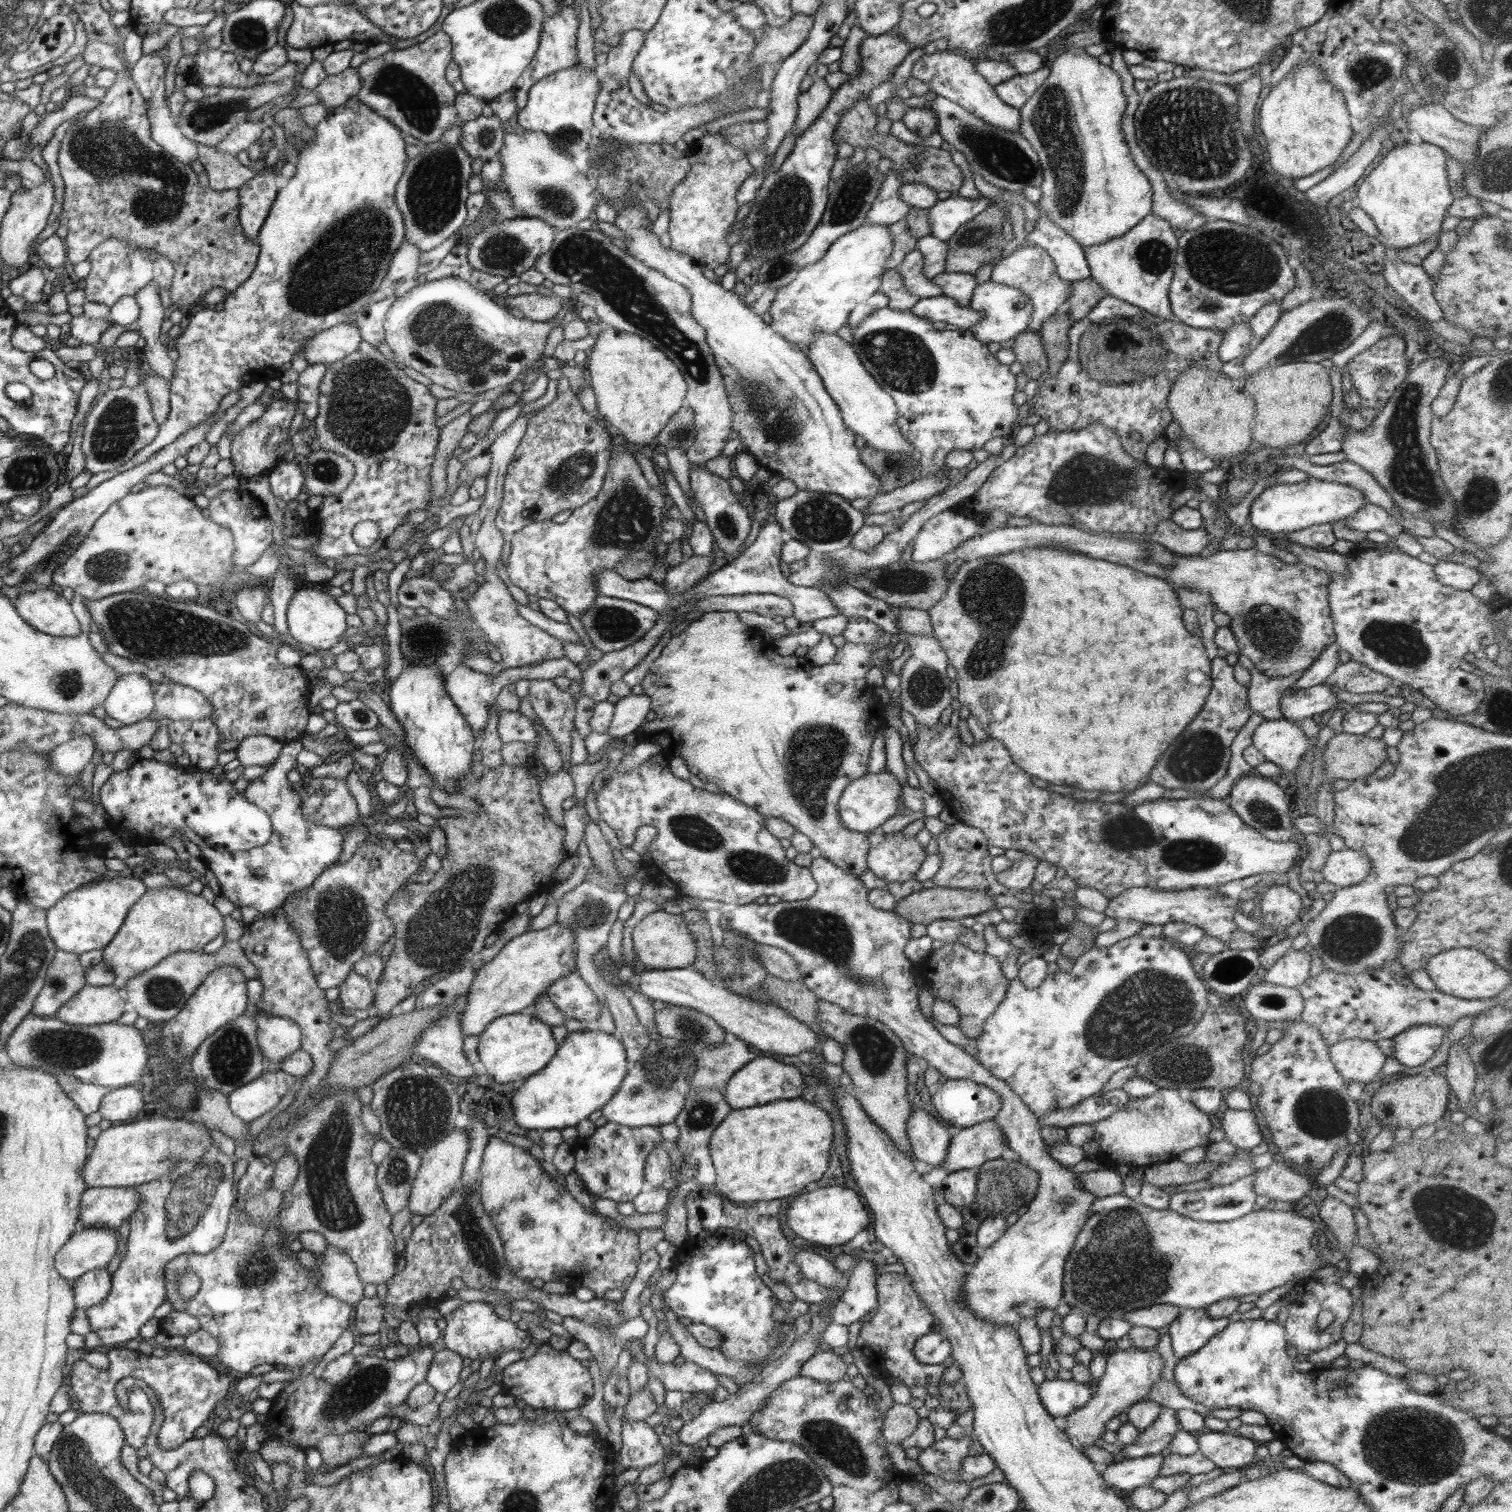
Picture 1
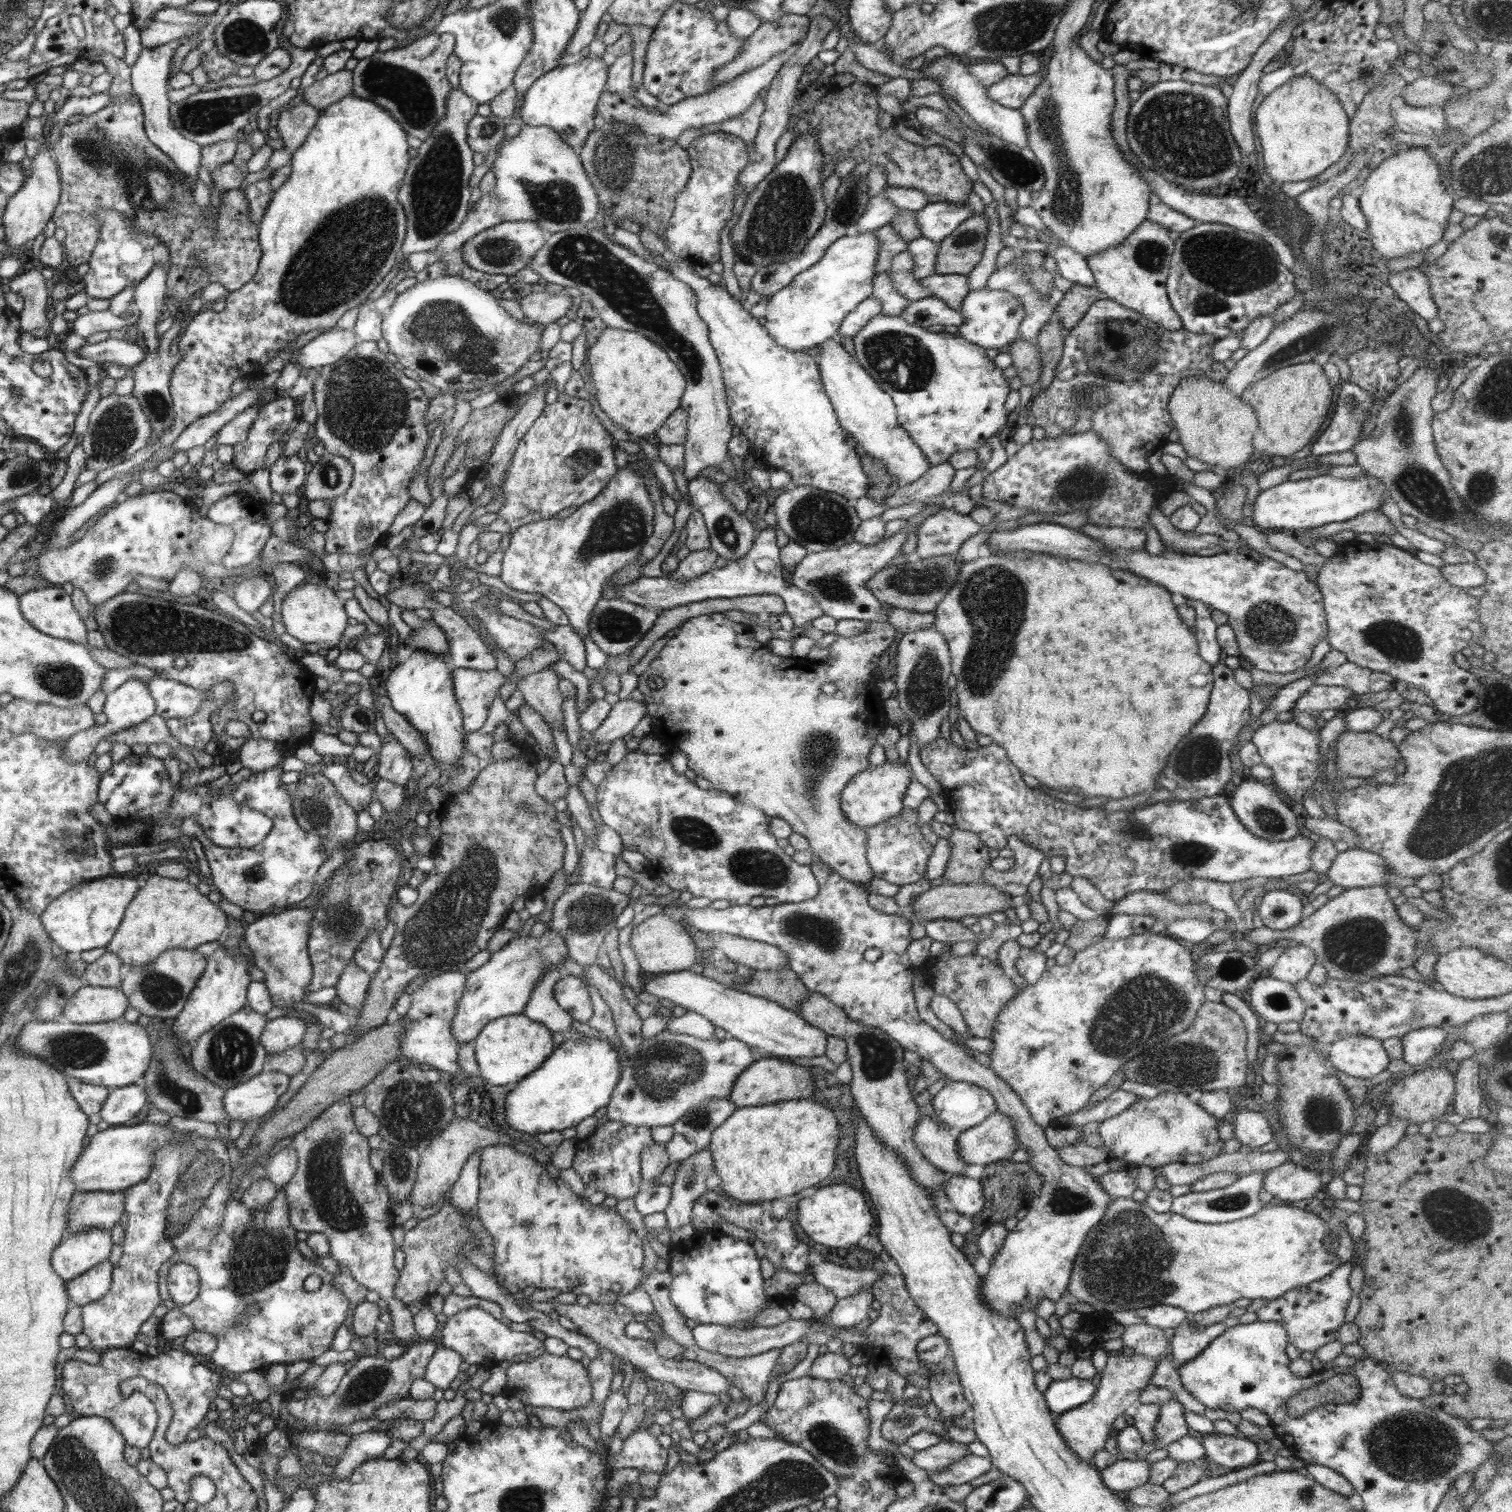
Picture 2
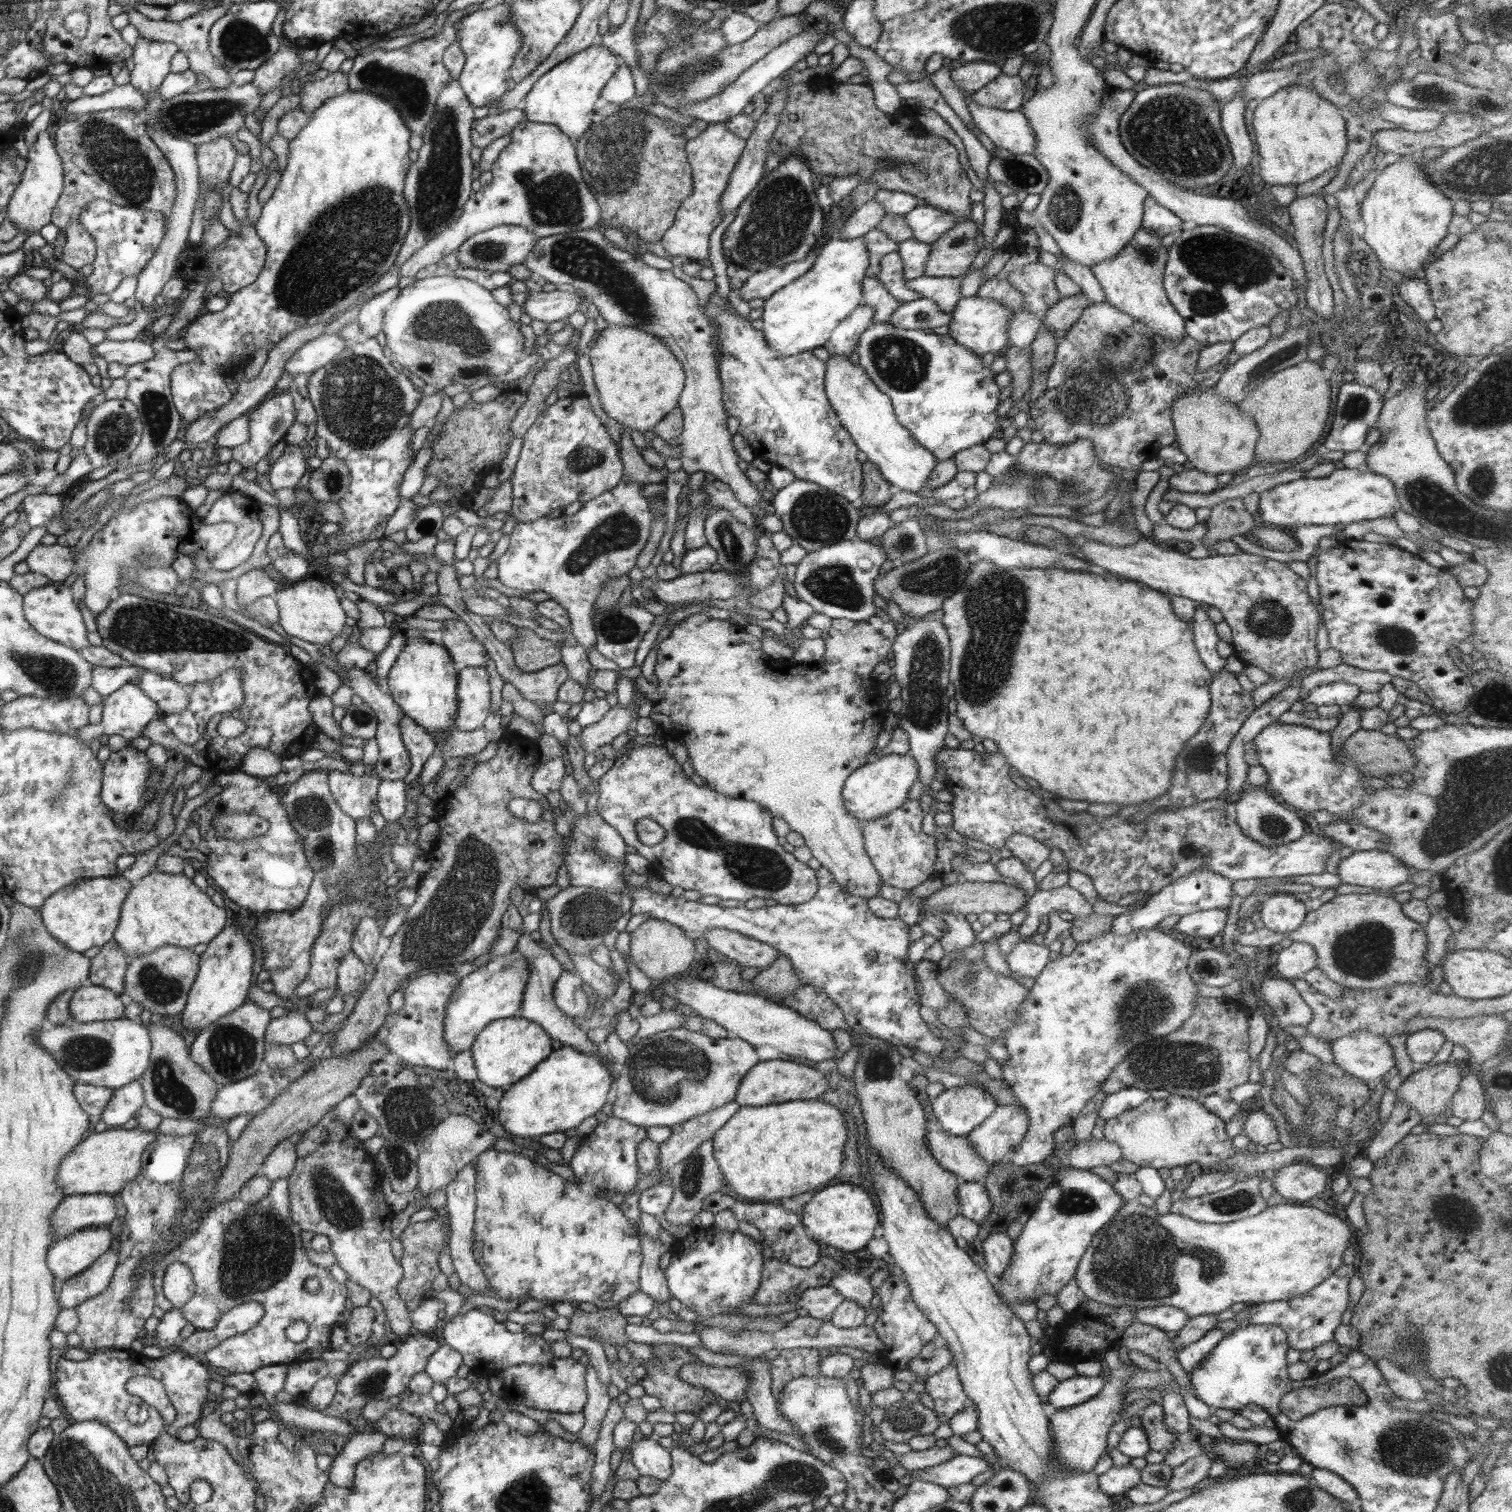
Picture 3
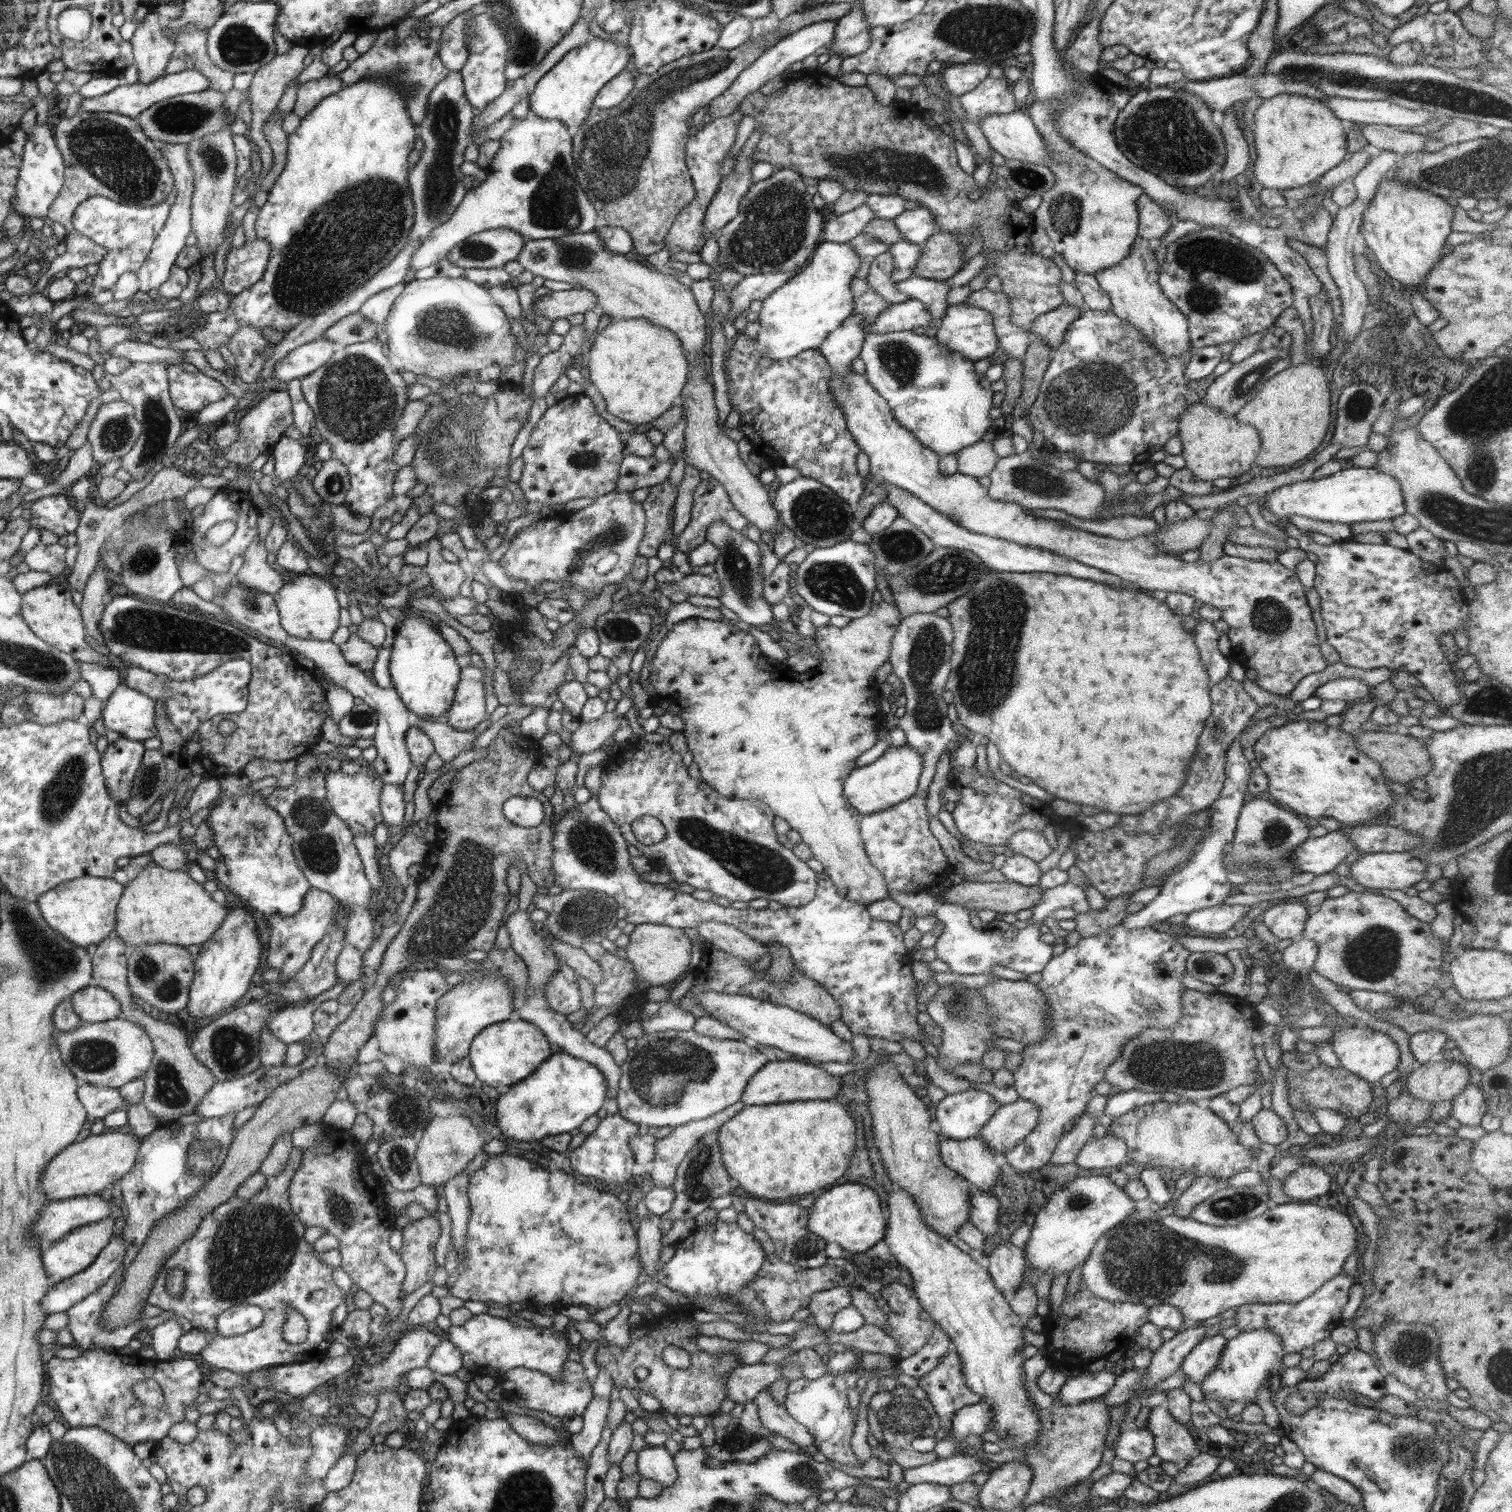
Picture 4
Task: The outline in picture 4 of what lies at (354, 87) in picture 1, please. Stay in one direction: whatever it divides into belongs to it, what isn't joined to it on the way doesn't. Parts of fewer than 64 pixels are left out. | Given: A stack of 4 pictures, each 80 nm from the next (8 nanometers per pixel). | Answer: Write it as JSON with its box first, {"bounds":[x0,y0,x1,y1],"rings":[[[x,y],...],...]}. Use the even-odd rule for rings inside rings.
{"bounds":[293,75,344,117],"rings":[[[328,75],[320,80],[310,80],[310,82],[301,84],[296,88],[297,100],[293,111],[301,117],[305,117],[323,98],[331,97],[344,88],[344,83],[338,76]]]}

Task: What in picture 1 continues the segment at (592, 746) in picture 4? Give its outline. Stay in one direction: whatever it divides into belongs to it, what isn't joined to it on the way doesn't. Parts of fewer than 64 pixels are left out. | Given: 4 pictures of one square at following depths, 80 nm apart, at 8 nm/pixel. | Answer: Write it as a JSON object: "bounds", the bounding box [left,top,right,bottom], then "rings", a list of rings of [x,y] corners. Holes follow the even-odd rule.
{"bounds":[607,694,652,738],"rings":[[[630,694],[621,697],[615,703],[615,711],[607,734],[621,738],[631,732],[635,733],[646,721],[651,708],[652,701],[647,694]]]}

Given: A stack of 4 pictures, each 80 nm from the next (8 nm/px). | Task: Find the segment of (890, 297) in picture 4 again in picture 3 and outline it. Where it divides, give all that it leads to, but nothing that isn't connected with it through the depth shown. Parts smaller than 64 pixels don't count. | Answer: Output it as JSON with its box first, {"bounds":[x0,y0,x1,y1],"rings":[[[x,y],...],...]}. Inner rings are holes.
{"bounds":[876,251,921,303],"rings":[[[898,251],[882,257],[880,271],[876,272],[876,280],[882,281],[884,288],[902,303],[921,297],[920,293],[908,288],[904,278],[904,261]]]}

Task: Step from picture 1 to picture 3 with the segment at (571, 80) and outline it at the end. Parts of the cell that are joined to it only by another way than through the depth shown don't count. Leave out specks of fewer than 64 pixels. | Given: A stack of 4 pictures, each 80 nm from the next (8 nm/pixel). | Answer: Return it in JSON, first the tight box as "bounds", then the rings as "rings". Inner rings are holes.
{"bounds":[525,44,621,140],"rings":[[[595,44],[570,56],[533,84],[525,98],[525,121],[556,125],[572,140],[582,139],[591,129],[592,116],[596,106],[600,104],[599,96],[604,86],[619,71],[621,64],[620,56],[616,56],[615,52],[603,45]]]}

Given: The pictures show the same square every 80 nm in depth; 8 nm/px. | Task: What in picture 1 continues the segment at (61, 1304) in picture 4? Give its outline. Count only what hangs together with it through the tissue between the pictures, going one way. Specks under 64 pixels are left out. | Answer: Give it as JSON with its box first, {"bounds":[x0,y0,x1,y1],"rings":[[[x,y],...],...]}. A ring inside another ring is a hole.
{"bounds":[75,1267,111,1308],"rings":[[[107,1267],[94,1269],[75,1281],[75,1301],[78,1308],[90,1308],[102,1302],[111,1292],[111,1274]]]}

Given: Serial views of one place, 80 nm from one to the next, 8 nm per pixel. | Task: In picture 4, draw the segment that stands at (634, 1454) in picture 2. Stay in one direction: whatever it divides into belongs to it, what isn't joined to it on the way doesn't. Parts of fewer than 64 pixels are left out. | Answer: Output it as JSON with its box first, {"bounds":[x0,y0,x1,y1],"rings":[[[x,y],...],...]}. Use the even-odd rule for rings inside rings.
{"bounds":[638,1445,678,1487],"rings":[[[648,1445],[638,1452],[638,1473],[643,1478],[656,1480],[663,1487],[672,1486],[678,1482],[678,1471],[672,1454],[665,1448]]]}

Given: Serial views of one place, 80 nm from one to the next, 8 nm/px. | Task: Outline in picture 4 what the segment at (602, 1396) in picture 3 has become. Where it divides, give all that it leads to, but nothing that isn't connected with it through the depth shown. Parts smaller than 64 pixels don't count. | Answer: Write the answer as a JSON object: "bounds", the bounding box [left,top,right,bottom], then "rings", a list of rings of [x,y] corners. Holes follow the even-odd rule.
{"bounds":[570,1397,610,1464],"rings":[[[592,1397],[592,1402],[582,1413],[583,1428],[578,1434],[571,1435],[570,1444],[582,1456],[584,1464],[591,1458],[592,1452],[600,1443],[602,1432],[606,1428],[610,1399]]]}

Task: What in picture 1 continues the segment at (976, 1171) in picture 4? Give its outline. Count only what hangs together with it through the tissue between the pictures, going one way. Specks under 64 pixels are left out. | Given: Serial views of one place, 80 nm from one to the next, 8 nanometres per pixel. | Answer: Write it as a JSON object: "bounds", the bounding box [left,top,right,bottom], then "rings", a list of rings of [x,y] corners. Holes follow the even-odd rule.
{"bounds":[905,1107,953,1167],"rings":[[[914,1107],[905,1125],[913,1157],[934,1167],[943,1166],[953,1137],[948,1131],[948,1124],[924,1109]]]}

